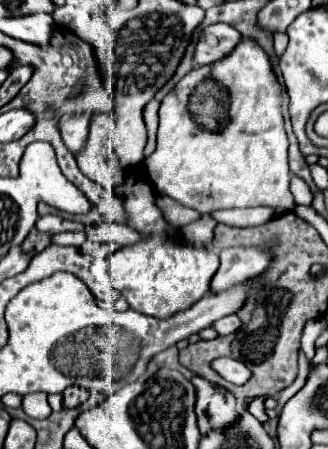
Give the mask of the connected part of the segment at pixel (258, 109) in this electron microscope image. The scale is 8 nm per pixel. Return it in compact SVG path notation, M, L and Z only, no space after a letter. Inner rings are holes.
M243 36L225 58L191 70L173 86L159 106L157 148L143 162L155 192L171 196L199 214L251 206L293 210L295 200L289 190L287 164L289 140L281 114L281 94L283 86L273 72L269 54L249 36ZM207 78L217 80L231 94L229 124L221 132L197 130L197 124L187 114L189 94Z

